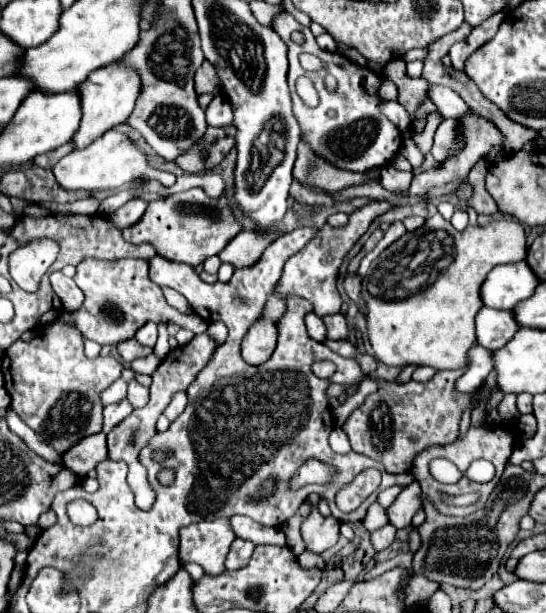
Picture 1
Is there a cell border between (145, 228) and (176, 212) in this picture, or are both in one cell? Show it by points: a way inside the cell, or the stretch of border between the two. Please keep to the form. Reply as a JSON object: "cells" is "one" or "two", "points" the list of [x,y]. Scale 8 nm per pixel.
{"cells":"one","points":[[157,211]]}

